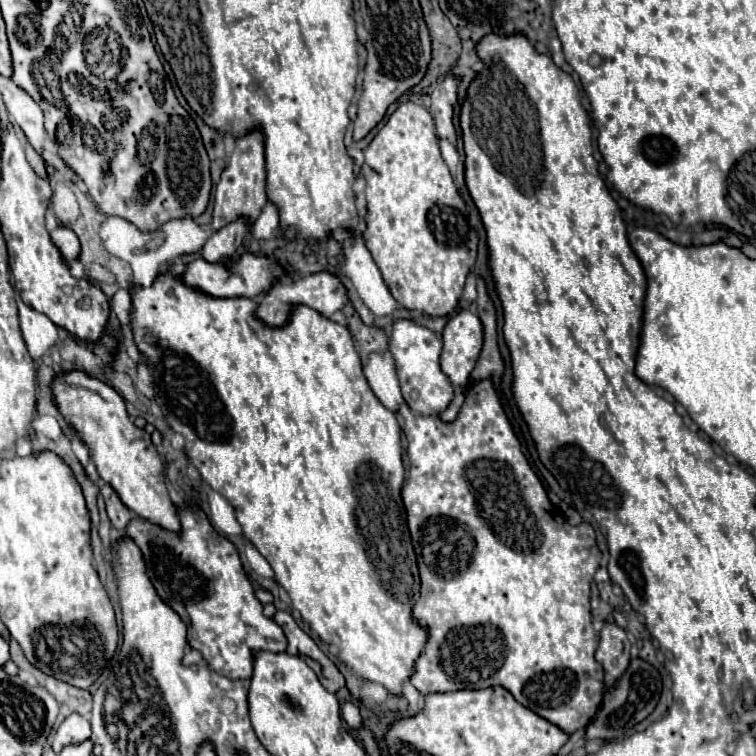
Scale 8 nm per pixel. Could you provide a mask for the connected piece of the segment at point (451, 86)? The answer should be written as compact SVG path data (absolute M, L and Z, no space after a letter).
M446 76L442 82L438 82L430 94L432 106L430 112L434 114L436 120L436 134L438 138L448 140L450 144L456 146L456 128L454 128L454 106L458 102L458 86L460 86L460 76Z

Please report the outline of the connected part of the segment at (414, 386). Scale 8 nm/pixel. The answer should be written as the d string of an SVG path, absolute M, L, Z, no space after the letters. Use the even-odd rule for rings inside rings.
M398 320L398 322L394 322L394 330L392 330L392 338L390 338L390 352L396 360L396 370L400 376L402 396L404 396L406 404L414 412L424 414L424 416L442 414L454 398L454 388L448 380L448 376L440 368L442 340L424 326L418 326L410 320Z

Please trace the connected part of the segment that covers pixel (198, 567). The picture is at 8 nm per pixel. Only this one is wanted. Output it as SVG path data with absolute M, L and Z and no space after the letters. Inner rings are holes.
M200 508L182 510L180 522L182 534L174 534L134 518L124 534L140 546L160 598L188 622L188 644L200 650L218 674L230 680L250 678L252 650L286 648L286 636L272 618L262 614L262 604L254 596L234 544L216 534Z

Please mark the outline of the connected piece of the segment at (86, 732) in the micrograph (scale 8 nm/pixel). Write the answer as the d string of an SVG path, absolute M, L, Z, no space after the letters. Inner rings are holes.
M70 714L62 724L60 728L56 730L56 736L54 736L54 742L52 742L52 748L54 752L62 750L62 746L66 744L74 744L74 742L82 742L82 740L88 740L90 738L90 722L80 716L80 714Z

